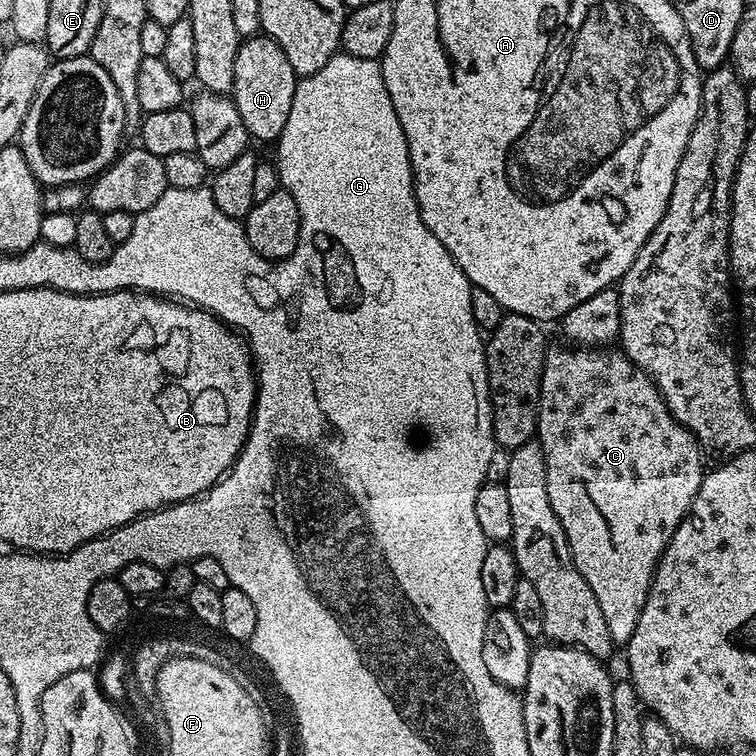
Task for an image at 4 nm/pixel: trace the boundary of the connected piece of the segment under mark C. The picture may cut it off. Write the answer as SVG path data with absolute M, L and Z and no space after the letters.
M592 346L564 347L568 348L560 348L557 352L549 351L545 355L542 370L540 417L536 423L536 436L546 458L546 494L550 494L550 506L554 506L554 514L558 514L558 522L562 522L562 530L566 530L566 542L570 542L570 554L574 558L574 566L578 566L578 574L586 578L586 586L594 590L594 598L598 598L598 606L602 606L602 614L606 617L606 627L610 629L613 645L624 646L637 629L638 618L642 618L642 606L646 606L648 591L658 562L664 553L664 547L670 542L674 530L678 530L682 518L688 513L689 506L698 494L698 486L704 481L705 457L693 436L682 425L677 424L670 414L662 394L654 386L651 378L641 368L637 368L634 362L630 362L623 351L608 352L612 350L597 350Z

